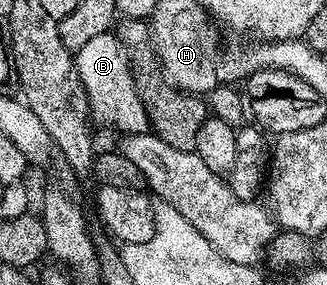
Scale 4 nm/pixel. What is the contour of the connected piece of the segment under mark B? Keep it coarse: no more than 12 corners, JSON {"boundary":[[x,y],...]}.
{"boundary":[[116,33],[94,36],[75,65],[96,125],[150,133]]}

